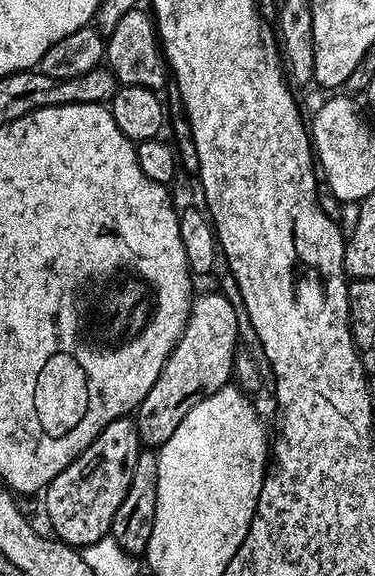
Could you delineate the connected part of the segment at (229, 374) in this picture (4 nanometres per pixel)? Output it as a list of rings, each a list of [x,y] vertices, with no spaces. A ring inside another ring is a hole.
[[[203,293],[191,302],[191,313],[187,317],[187,325],[183,329],[181,339],[173,347],[169,359],[165,359],[165,367],[161,367],[161,375],[157,375],[157,383],[145,395],[139,404],[134,416],[139,442],[146,448],[158,449],[173,435],[181,419],[200,401],[201,398],[219,390],[222,385],[232,380],[235,368],[237,349],[235,344],[239,341],[239,317],[237,305],[234,300],[222,297],[219,293]]]

